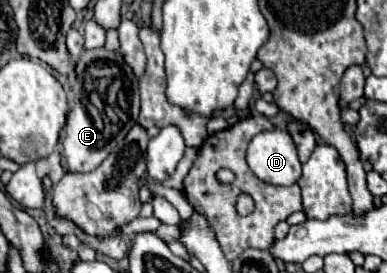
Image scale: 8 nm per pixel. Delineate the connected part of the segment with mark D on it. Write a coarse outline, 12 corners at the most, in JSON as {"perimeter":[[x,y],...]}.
{"perimeter":[[287,131],[255,135],[249,169],[265,183],[289,187],[301,161]]}

